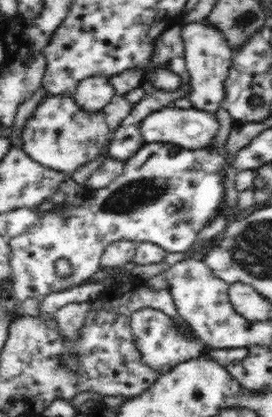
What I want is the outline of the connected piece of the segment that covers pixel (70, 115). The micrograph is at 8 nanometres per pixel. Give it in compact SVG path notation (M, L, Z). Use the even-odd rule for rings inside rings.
M48 95L33 109L22 129L21 150L48 169L70 174L98 157L109 136L106 115L102 111L82 111L82 108L78 108L78 104L74 103L73 96Z

